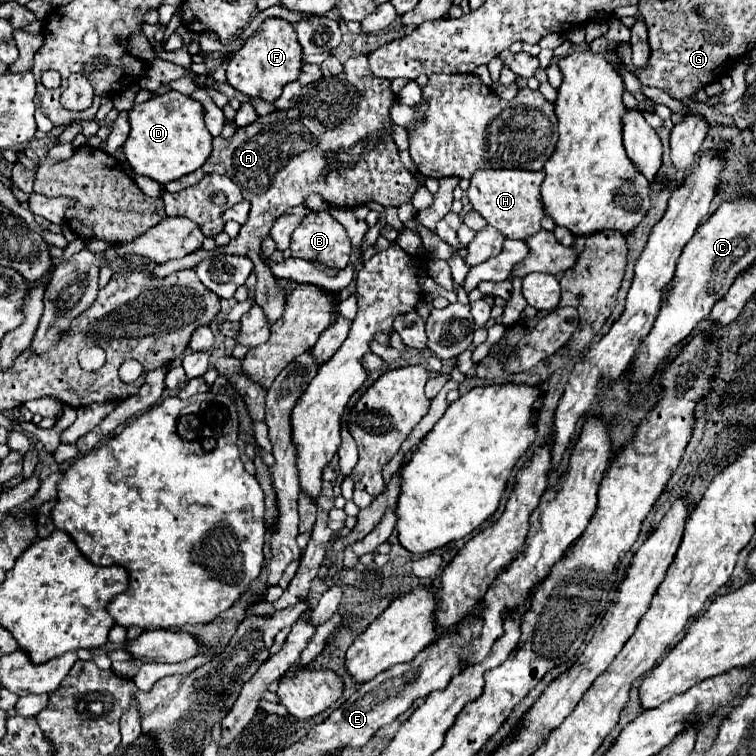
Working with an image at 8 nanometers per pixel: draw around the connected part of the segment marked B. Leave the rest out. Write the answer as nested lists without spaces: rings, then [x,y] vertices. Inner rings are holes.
[[[325,210],[307,214],[291,236],[293,256],[337,270],[347,266],[351,250],[353,244],[345,228]]]

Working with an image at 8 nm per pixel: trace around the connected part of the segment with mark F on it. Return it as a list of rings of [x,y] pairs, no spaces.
[[[269,18],[261,28],[245,40],[245,46],[227,62],[227,84],[249,98],[275,102],[283,86],[295,82],[301,74],[301,46],[293,26],[281,18]]]

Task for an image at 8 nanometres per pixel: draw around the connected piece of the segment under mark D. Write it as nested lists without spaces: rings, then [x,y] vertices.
[[[167,92],[163,96],[149,98],[143,104],[135,104],[129,110],[129,124],[131,134],[123,144],[123,150],[131,170],[139,176],[157,180],[159,184],[167,184],[195,172],[211,154],[213,136],[205,128],[201,102],[179,92]]]

